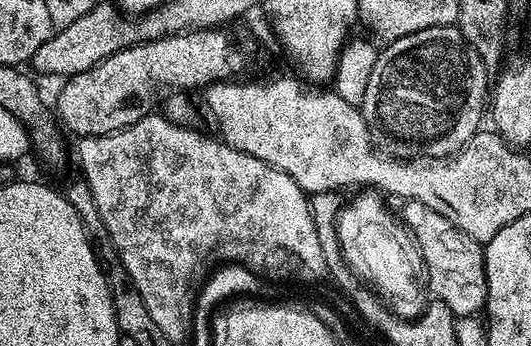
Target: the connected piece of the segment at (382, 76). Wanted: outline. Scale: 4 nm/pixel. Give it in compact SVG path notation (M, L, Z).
M458 26L411 33L388 42L379 51L373 73L369 73L369 85L365 85L365 97L361 104L363 119L372 132L384 131L407 147L424 147L428 156L447 157L443 155L451 155L463 146L464 150L476 138L475 130L479 122L485 119L485 104L489 99L487 71L488 64L483 63L477 49L465 41Z

